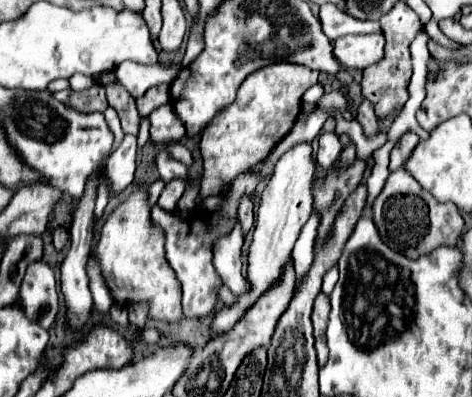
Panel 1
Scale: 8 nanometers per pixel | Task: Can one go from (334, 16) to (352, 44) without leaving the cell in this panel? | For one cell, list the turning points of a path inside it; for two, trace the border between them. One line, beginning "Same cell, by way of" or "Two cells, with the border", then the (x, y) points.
Two cells, with the border (333, 42), (347, 35), (371, 34), (382, 31)

